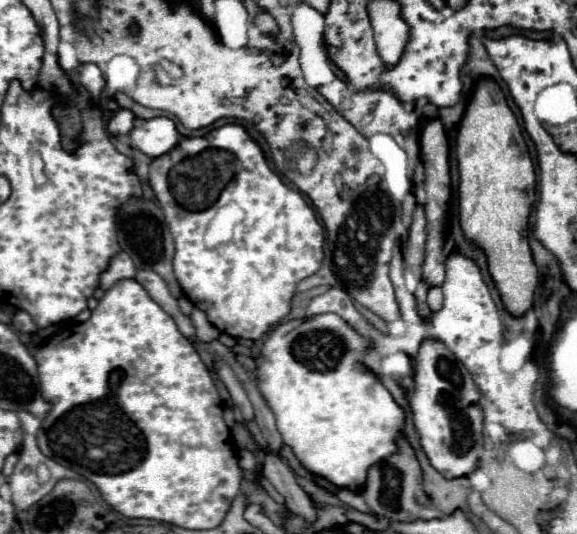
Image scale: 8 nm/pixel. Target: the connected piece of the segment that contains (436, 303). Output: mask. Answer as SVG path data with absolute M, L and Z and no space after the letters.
M433 288L433 290L429 290L427 304L431 306L433 312L439 312L439 310L443 308L443 292L441 292L441 288Z

